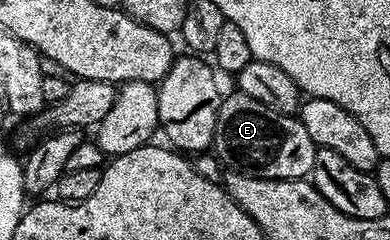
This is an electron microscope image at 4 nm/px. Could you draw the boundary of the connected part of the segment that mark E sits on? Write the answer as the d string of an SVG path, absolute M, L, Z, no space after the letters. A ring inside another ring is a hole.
M232 92L232 96L224 95L220 99L213 145L213 151L224 169L270 180L310 177L316 147L298 115L286 116L284 112L257 102L257 98L249 98L244 92Z

